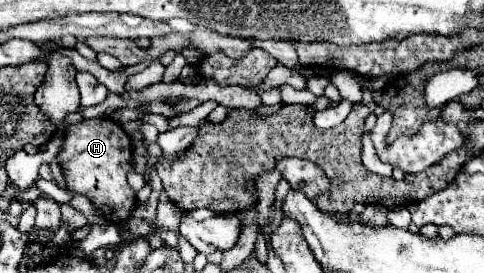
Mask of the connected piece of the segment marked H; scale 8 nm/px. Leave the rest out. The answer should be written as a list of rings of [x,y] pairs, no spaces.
[[[110,118],[84,120],[64,134],[64,144],[56,158],[68,192],[86,196],[108,222],[118,224],[130,218],[136,208],[136,194],[126,182],[126,174],[132,170],[132,140],[118,124]]]

